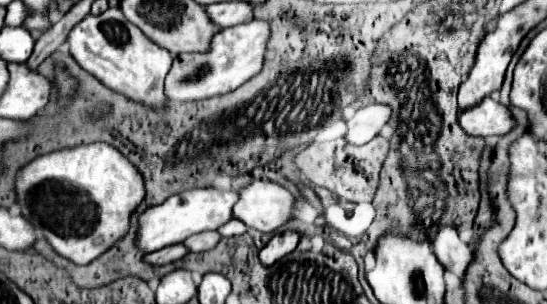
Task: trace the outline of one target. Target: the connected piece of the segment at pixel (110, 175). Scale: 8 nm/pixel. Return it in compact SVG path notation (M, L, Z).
M86 144L34 158L16 174L16 202L22 216L50 246L74 264L88 264L128 232L130 214L144 198L138 170L110 144Z

